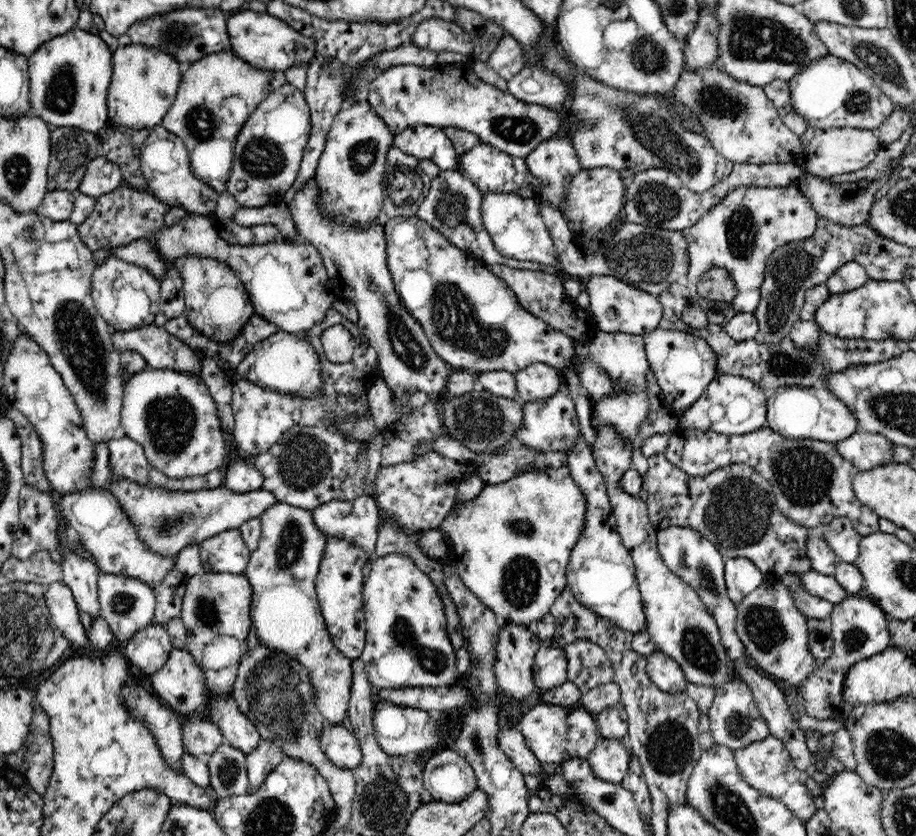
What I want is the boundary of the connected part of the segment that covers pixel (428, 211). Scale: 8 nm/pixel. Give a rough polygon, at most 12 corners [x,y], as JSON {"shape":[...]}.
{"shape":[[460,169],[440,170],[417,218],[481,260],[540,271],[498,253],[482,192]]}

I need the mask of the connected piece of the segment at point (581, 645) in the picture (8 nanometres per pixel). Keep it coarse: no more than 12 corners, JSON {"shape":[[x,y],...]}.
{"shape":[[591,640],[564,647],[567,681],[581,695],[614,682],[606,651]]}

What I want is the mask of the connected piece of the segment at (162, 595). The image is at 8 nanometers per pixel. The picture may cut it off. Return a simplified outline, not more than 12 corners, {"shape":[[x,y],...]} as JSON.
{"shape":[[178,569],[153,590],[154,623],[181,618],[188,575]]}

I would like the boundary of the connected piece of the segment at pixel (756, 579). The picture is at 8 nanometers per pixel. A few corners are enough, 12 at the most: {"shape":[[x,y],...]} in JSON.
{"shape":[[745,558],[724,559],[724,583],[737,605],[765,578]]}

